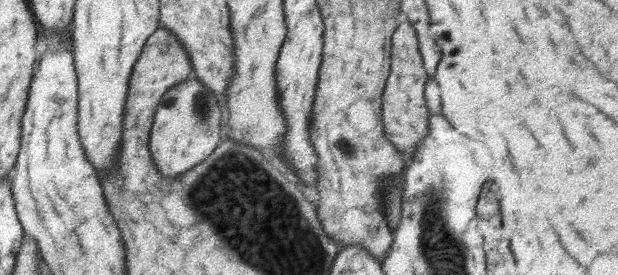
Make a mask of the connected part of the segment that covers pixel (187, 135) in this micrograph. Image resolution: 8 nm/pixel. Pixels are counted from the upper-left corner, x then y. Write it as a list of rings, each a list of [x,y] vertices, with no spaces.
[[[197,77],[171,87],[159,101],[149,138],[149,151],[161,177],[175,179],[207,159],[221,143],[221,100]]]

